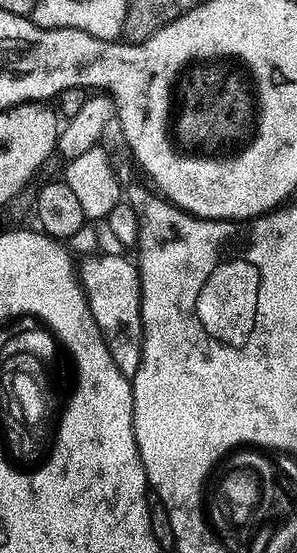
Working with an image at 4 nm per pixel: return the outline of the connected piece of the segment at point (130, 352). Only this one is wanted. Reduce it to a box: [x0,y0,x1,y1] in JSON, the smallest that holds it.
[81,255,144,378]

